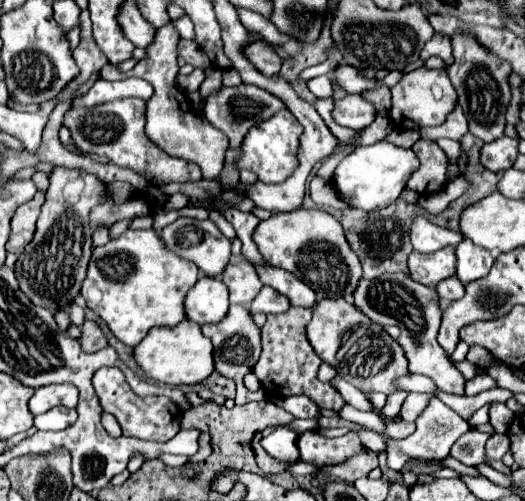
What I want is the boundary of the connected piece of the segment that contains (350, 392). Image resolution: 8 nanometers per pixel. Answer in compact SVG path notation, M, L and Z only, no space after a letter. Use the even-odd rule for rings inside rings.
M334 378L334 380L332 380L332 386L336 386L336 390L342 394L342 398L344 398L350 406L354 406L354 408L358 408L358 410L364 410L364 412L376 410L376 406L368 400L368 396L366 396L364 392L360 392L358 388L354 388L352 384L348 384L346 380Z

